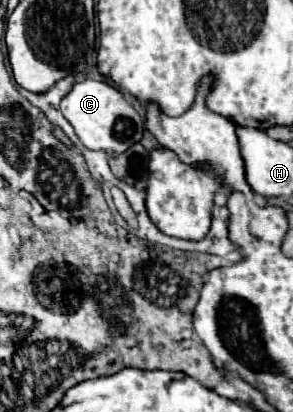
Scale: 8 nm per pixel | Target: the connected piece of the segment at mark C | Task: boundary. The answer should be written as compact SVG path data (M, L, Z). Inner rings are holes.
M84 79L72 87L62 99L62 115L74 127L76 135L88 149L102 149L106 153L124 153L142 139L144 121L132 103L110 83Z

